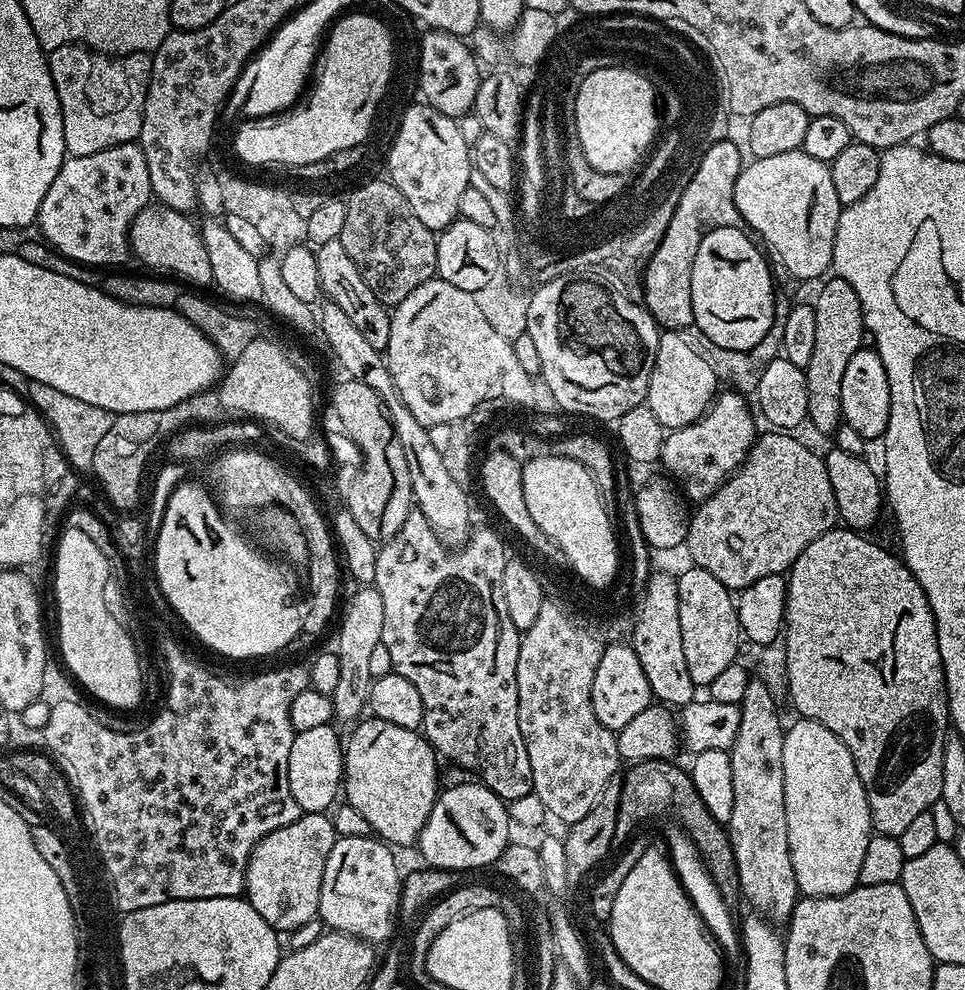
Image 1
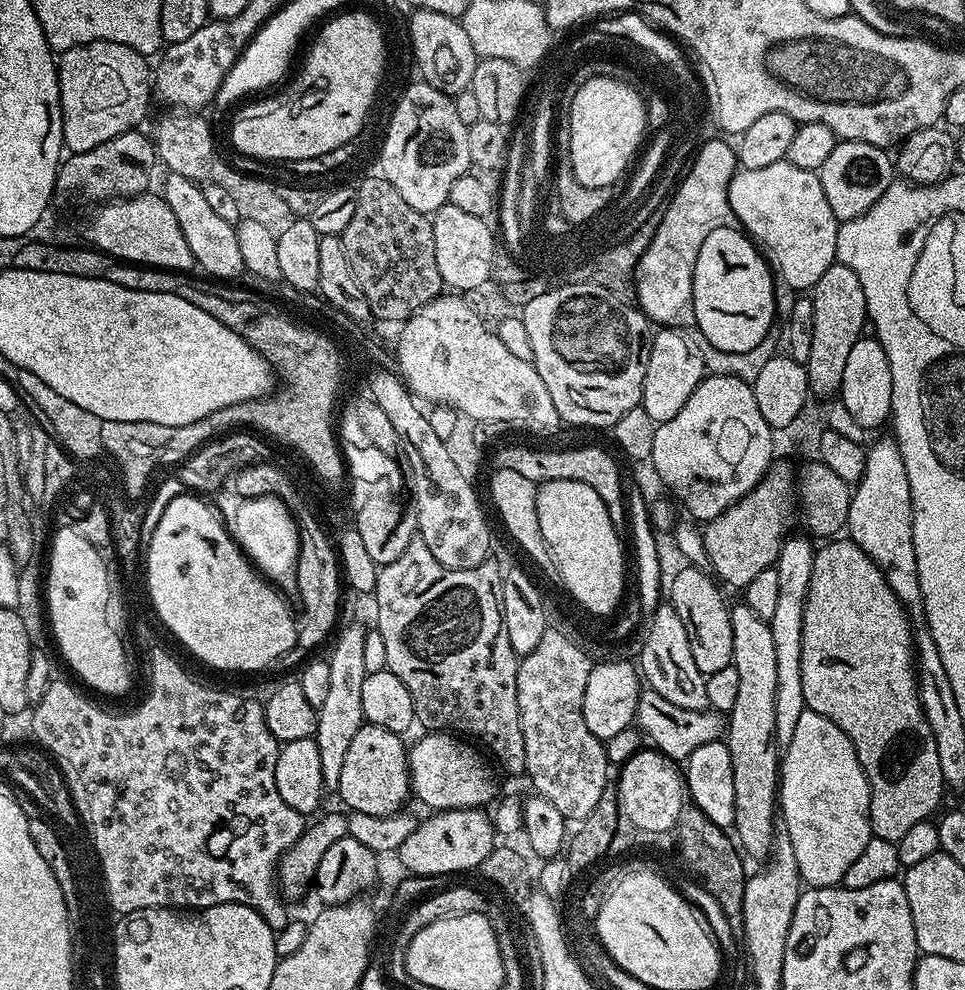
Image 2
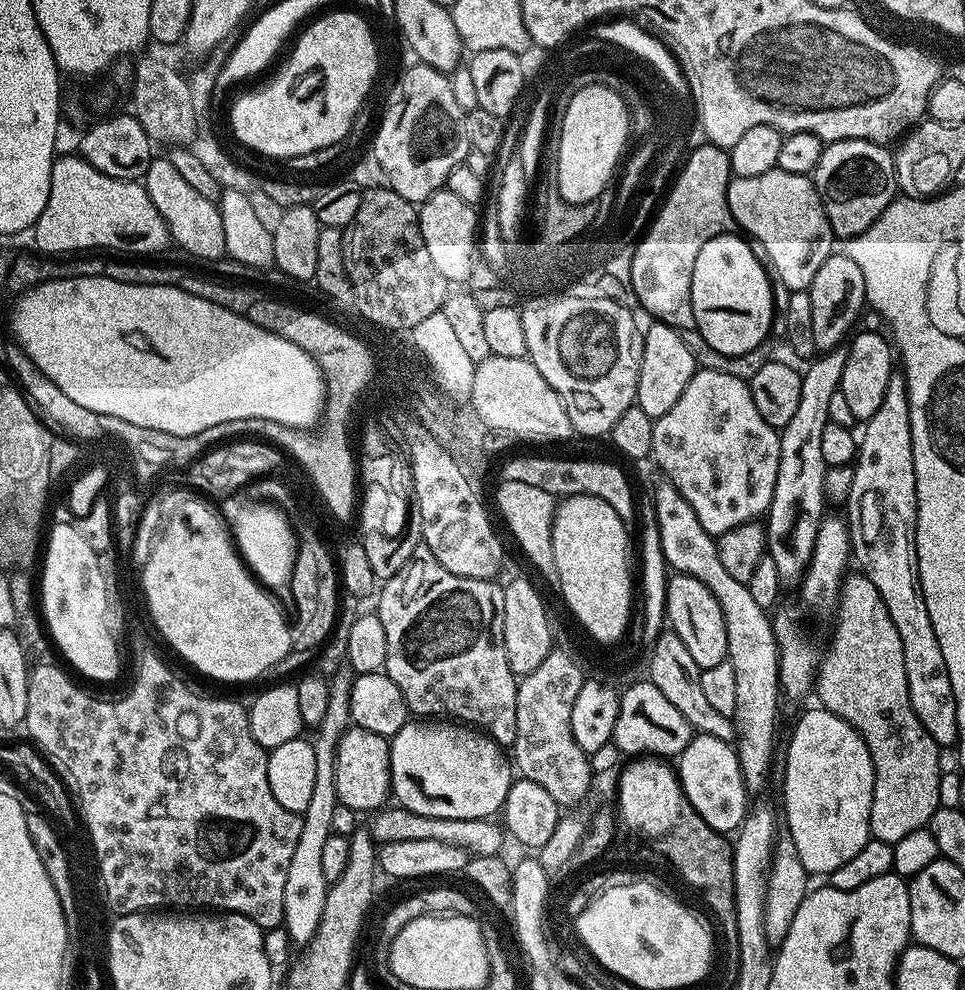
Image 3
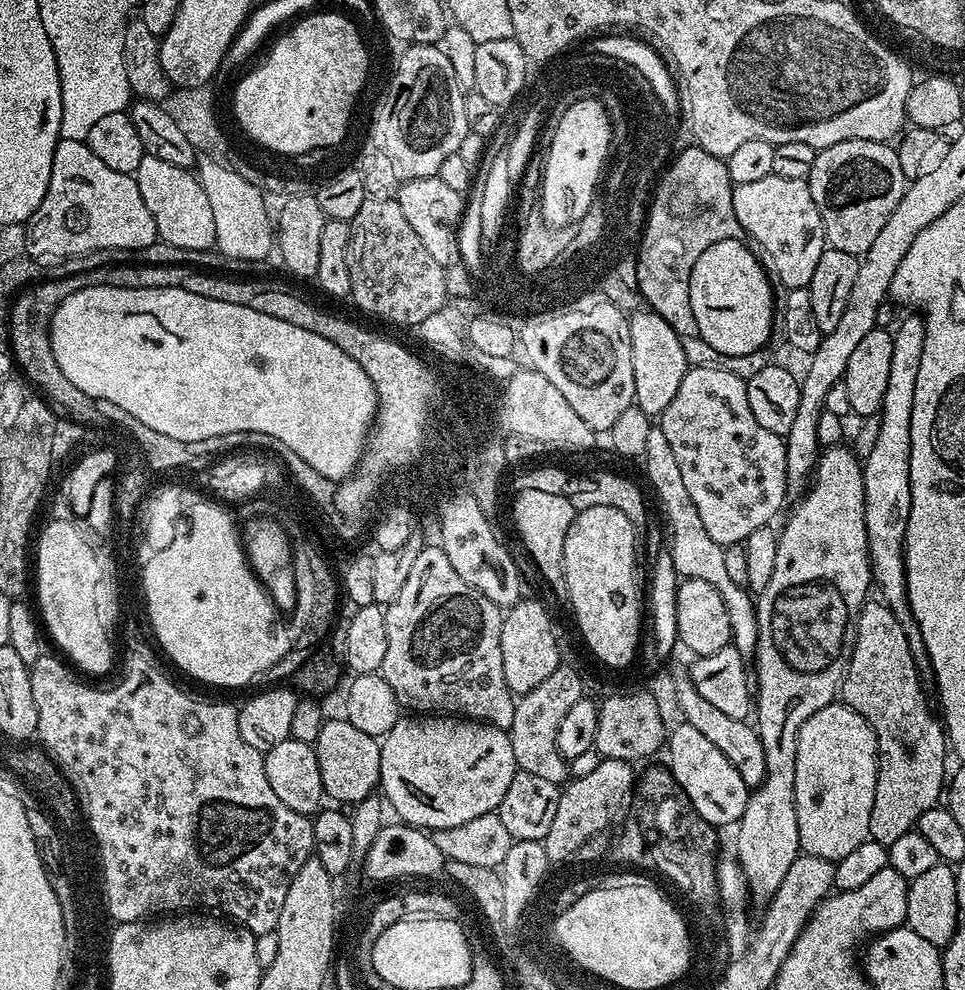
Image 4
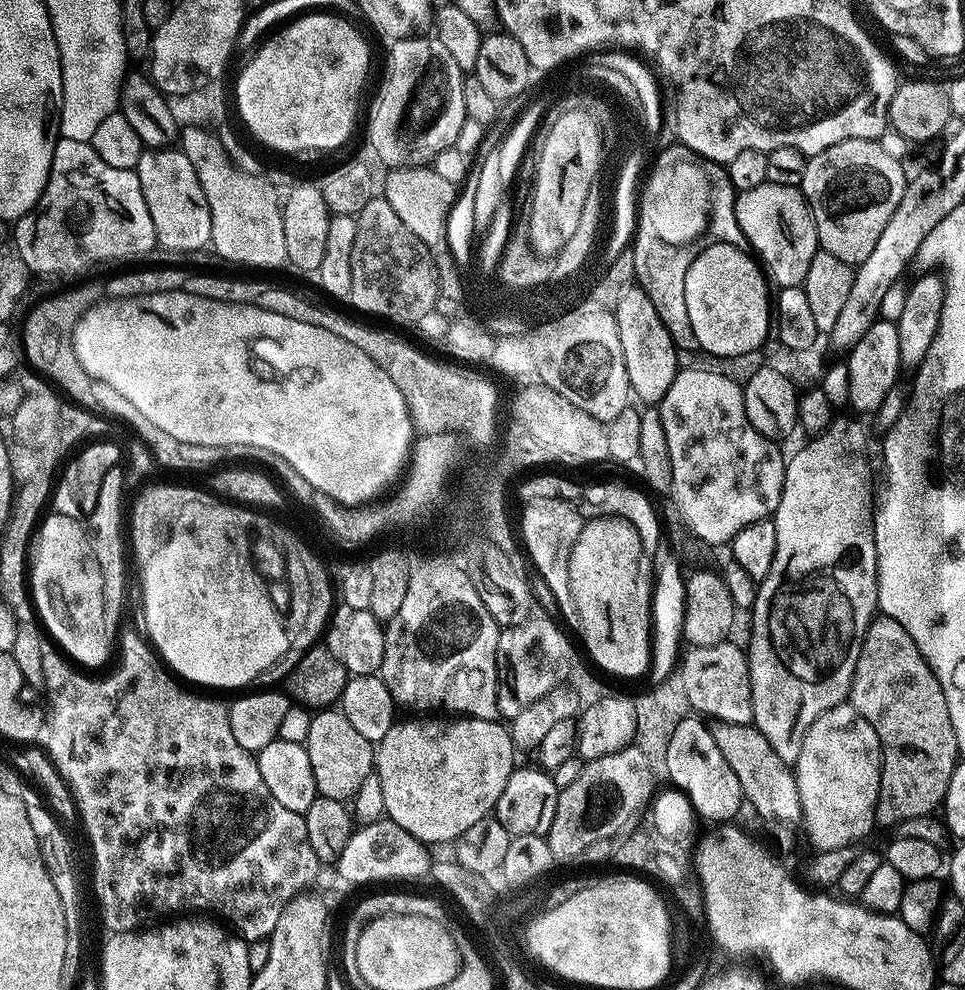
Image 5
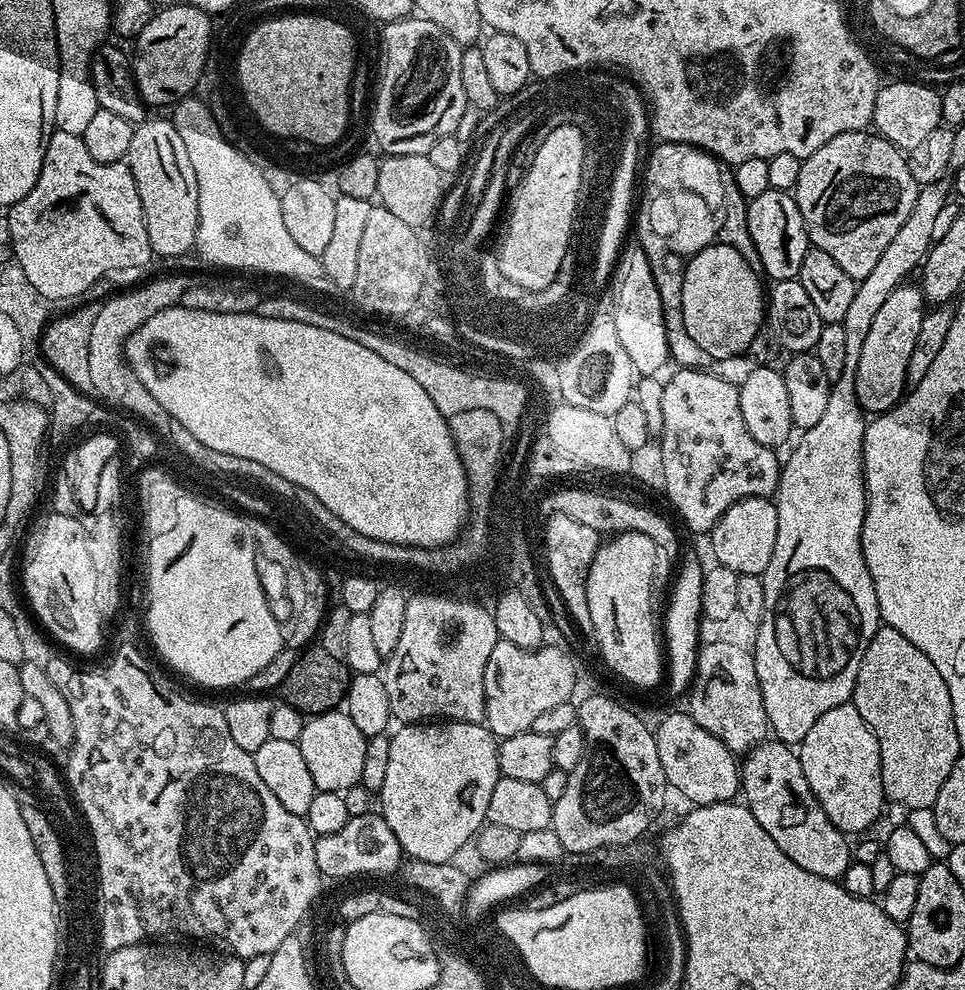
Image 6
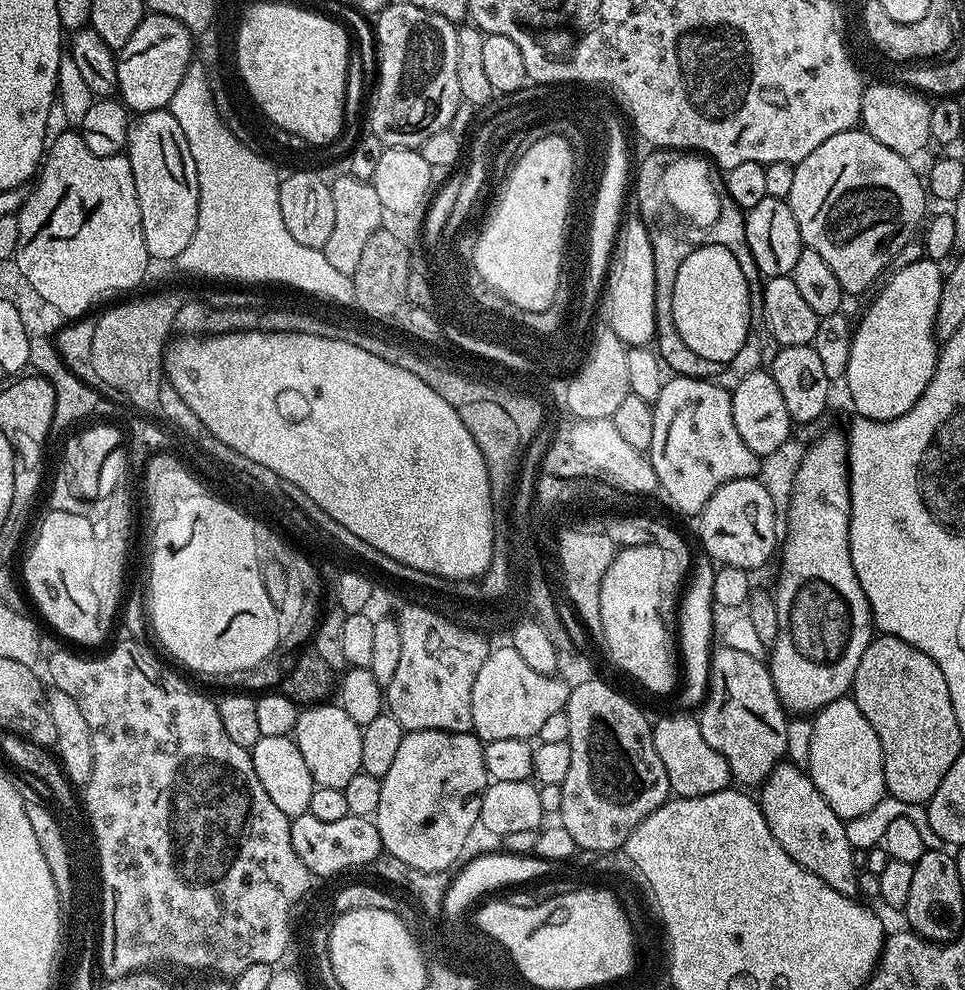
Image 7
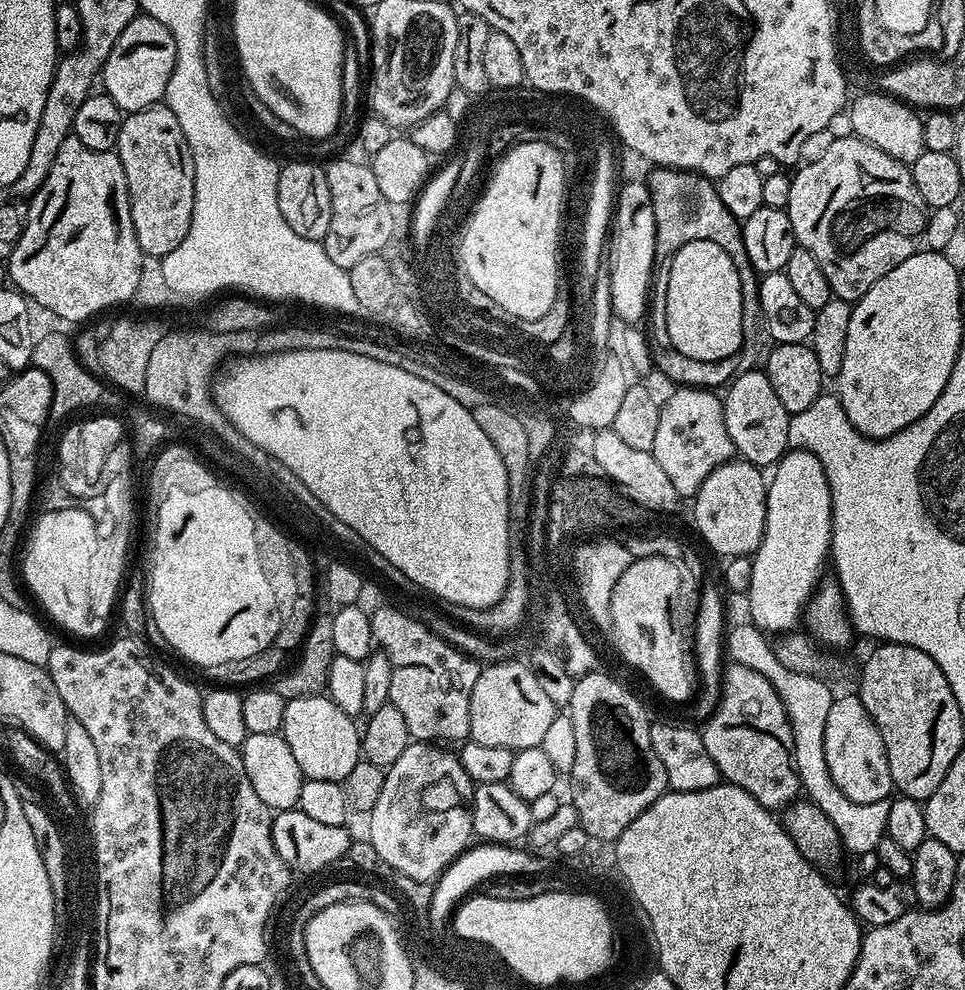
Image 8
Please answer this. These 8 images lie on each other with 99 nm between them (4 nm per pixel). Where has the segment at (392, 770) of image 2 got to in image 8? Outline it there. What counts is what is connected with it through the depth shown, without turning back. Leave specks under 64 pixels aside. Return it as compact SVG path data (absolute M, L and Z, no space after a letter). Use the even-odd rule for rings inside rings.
M327 695L303 696L287 701L284 706L282 735L286 746L298 762L305 780L344 782L350 770L362 759L360 750L361 729L357 721L348 716Z

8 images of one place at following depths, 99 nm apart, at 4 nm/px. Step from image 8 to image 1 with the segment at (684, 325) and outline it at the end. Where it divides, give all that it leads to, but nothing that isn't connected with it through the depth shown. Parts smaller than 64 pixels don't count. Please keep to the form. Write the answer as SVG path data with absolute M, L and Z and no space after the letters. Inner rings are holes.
M737 226L710 230L702 238L702 246L698 246L694 270L690 270L692 318L709 344L749 351L771 328L777 293L768 285L772 272L764 261L765 253L760 253L755 243L743 227Z

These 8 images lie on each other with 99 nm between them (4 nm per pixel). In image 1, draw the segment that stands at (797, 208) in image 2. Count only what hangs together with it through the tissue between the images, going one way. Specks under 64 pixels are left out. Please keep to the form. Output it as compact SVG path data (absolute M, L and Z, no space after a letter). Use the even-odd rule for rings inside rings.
M803 150L774 154L770 158L752 158L741 168L734 186L734 202L740 211L740 219L761 241L768 243L767 251L780 259L780 264L796 280L816 280L832 267L834 238L838 230L838 218L842 205L834 190L831 167L818 158L810 158Z

